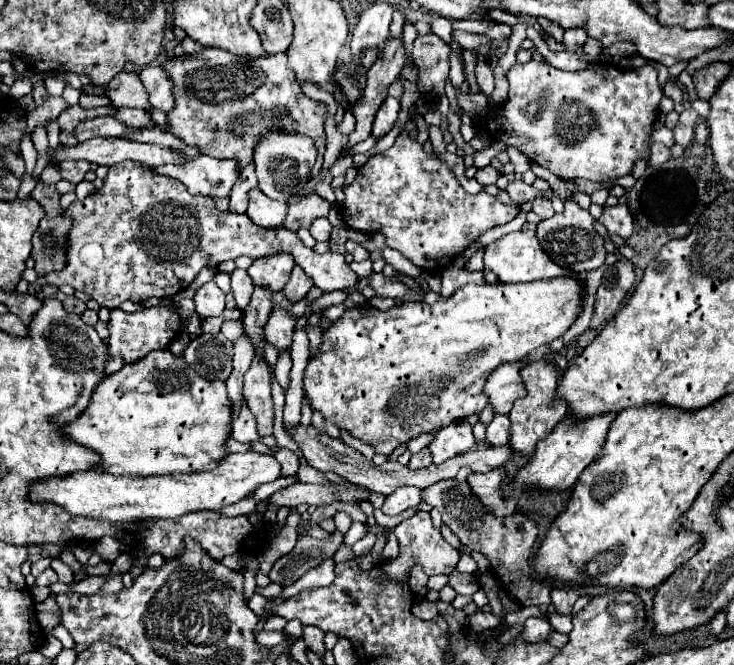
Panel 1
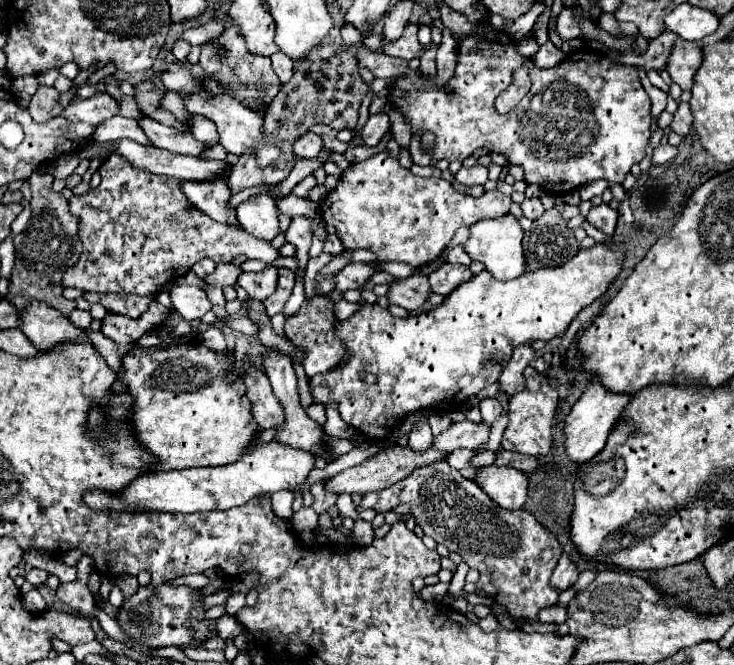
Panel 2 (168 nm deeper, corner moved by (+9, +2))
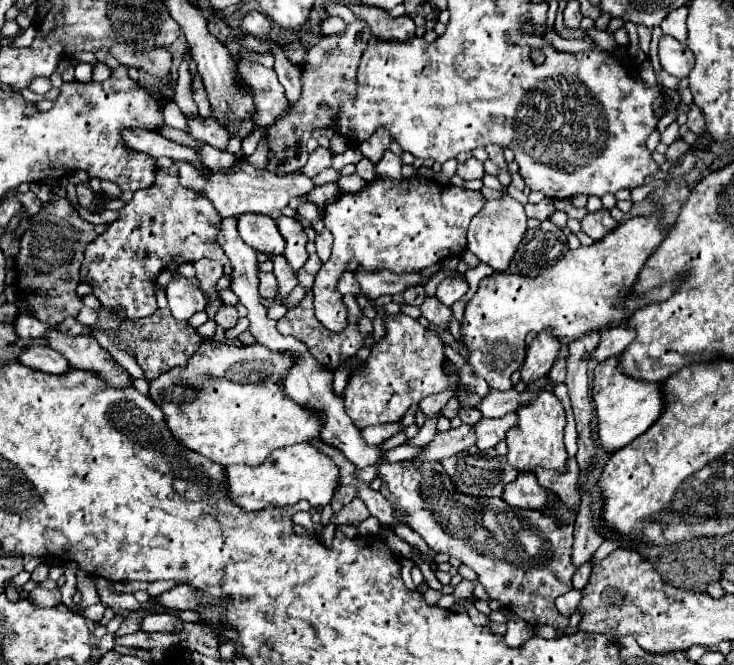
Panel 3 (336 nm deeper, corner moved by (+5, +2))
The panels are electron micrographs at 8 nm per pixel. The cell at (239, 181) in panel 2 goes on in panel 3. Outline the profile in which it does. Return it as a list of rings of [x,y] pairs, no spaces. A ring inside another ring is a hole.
[[[356,19],[354,23],[348,23],[342,33],[326,35],[314,47],[310,47],[306,55],[306,67],[302,69],[304,89],[300,101],[294,107],[290,107],[288,113],[266,131],[268,145],[274,153],[272,161],[268,161],[268,169],[272,173],[284,175],[298,171],[306,165],[306,141],[310,139],[312,131],[316,127],[328,127],[328,123],[334,121],[334,115],[340,109],[340,105],[356,95],[356,69],[370,37],[372,35],[368,23]]]

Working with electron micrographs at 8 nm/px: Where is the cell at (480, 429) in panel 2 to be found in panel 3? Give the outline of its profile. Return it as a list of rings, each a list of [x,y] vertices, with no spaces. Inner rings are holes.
[[[508,413],[500,419],[480,419],[476,423],[476,437],[478,437],[478,449],[490,449],[496,447],[500,441],[506,439],[506,431],[510,427],[518,425],[518,415]]]

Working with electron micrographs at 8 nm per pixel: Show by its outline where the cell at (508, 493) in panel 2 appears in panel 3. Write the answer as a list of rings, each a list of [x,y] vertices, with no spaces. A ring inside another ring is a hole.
[[[520,473],[514,483],[510,483],[502,497],[508,505],[518,509],[542,509],[554,507],[548,491],[538,485],[534,473]]]

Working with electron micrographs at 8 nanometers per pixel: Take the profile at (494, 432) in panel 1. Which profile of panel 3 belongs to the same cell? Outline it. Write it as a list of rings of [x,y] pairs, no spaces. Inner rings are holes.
[[[548,381],[544,387],[536,389],[536,391],[526,391],[526,393],[518,393],[516,389],[510,389],[510,391],[494,391],[490,389],[488,395],[482,399],[482,405],[480,405],[480,411],[484,417],[502,417],[510,411],[516,411],[518,405],[528,405],[532,403],[532,399],[540,393],[540,391],[554,391],[554,385]]]

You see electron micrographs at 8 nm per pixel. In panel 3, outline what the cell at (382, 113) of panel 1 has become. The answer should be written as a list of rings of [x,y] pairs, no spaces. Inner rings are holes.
[[[378,129],[370,139],[366,139],[362,145],[360,145],[360,151],[366,159],[370,159],[374,165],[382,159],[382,155],[388,151],[388,145],[390,145],[392,137],[386,129]]]

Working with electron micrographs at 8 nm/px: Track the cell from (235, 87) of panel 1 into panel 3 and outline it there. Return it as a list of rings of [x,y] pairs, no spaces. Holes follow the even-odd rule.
[[[318,147],[314,153],[310,153],[310,159],[306,163],[306,167],[302,169],[304,175],[308,175],[310,179],[316,177],[320,171],[324,169],[330,169],[332,167],[332,153],[324,147]]]

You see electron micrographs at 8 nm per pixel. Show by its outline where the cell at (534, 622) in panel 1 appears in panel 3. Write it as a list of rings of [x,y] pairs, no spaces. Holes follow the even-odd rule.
[[[572,589],[572,591],[568,591],[566,595],[562,595],[562,597],[556,599],[556,609],[558,609],[562,615],[570,617],[570,615],[576,611],[580,599],[582,599],[582,591],[580,591],[580,589]]]

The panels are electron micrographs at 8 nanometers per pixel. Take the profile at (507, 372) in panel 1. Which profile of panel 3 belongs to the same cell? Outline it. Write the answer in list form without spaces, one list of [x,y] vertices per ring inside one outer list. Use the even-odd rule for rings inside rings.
[[[540,331],[526,351],[526,359],[522,365],[522,381],[530,385],[536,379],[544,377],[556,363],[558,349],[560,339],[552,335],[552,331]]]

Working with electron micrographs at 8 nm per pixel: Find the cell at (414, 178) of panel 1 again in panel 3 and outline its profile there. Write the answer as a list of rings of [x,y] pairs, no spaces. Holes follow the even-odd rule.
[[[414,177],[414,179],[402,179],[400,183],[388,181],[388,179],[374,179],[372,183],[366,183],[366,187],[356,195],[342,195],[334,203],[326,205],[322,221],[326,229],[334,235],[334,247],[330,259],[322,265],[322,269],[316,275],[312,293],[314,293],[314,313],[320,323],[326,325],[326,329],[340,333],[348,325],[348,311],[342,301],[342,293],[338,291],[338,279],[346,271],[346,265],[354,259],[358,261],[356,271],[392,271],[398,275],[422,271],[430,265],[436,265],[440,259],[446,257],[458,257],[466,249],[466,229],[470,225],[470,219],[484,207],[484,197],[478,191],[464,191],[462,187],[448,185],[446,189],[440,189],[434,181]]]

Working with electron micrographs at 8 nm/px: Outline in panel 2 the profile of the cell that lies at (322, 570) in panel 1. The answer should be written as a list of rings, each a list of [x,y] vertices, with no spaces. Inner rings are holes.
[[[230,593],[228,601],[226,601],[226,611],[228,615],[236,615],[242,607],[246,607],[246,595],[244,593]]]

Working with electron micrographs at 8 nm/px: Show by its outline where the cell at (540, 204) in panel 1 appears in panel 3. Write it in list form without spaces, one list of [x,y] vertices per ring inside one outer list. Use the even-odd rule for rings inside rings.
[[[548,197],[542,199],[538,205],[532,205],[532,203],[526,205],[526,215],[528,215],[528,217],[534,217],[534,219],[538,219],[538,221],[548,219],[548,217],[552,215],[552,211],[554,211],[554,203],[552,203]]]

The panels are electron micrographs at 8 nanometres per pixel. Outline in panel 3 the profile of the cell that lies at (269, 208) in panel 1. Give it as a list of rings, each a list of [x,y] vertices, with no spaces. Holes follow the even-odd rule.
[[[256,213],[240,215],[238,233],[240,233],[242,241],[246,241],[246,245],[250,245],[258,253],[282,255],[286,249],[274,219],[270,219],[266,215],[256,215]]]

